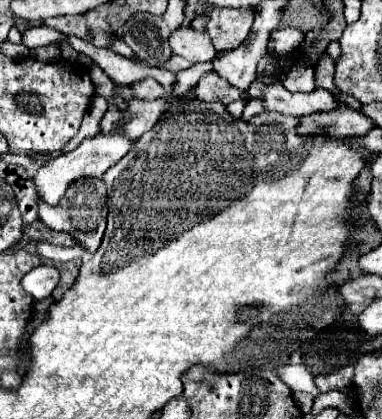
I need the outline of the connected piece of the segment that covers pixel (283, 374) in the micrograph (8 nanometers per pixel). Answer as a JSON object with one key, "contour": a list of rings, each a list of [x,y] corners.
{"contour":[[[286,365],[284,369],[280,369],[280,379],[292,389],[292,392],[306,391],[314,399],[320,395],[318,385],[314,383],[314,375],[306,365]]]}

